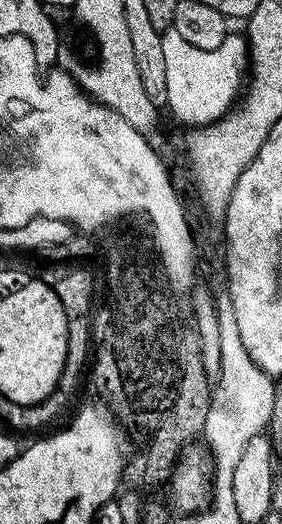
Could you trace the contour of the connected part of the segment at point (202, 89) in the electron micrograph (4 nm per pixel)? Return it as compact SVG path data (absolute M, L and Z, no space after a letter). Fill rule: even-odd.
M171 28L163 33L162 43L168 71L168 110L192 128L208 126L223 118L235 105L248 74L248 43L245 37L241 33L227 33L220 48L204 52L204 48L188 44L188 40L181 38L180 32Z

